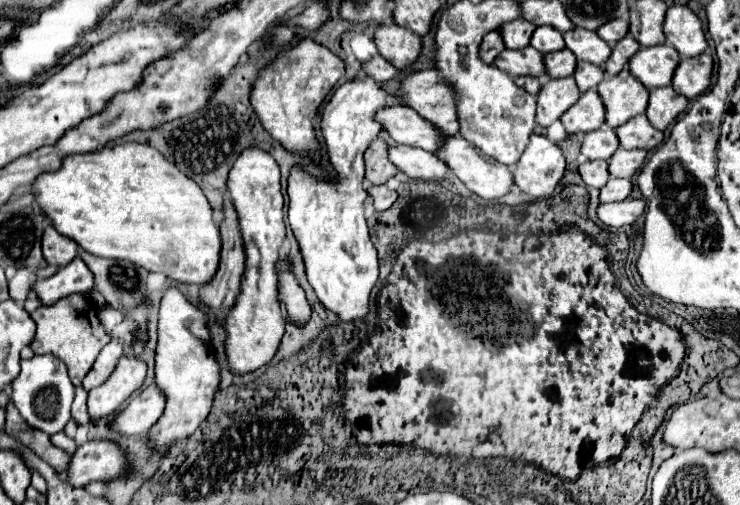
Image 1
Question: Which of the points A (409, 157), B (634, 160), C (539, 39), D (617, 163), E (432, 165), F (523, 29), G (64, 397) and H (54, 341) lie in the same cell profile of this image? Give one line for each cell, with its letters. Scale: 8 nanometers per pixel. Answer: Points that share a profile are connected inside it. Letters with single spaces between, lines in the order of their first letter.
A E
B D
C
F
G
H

